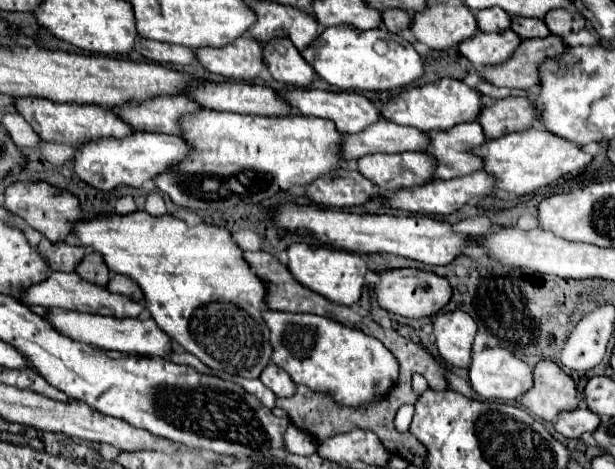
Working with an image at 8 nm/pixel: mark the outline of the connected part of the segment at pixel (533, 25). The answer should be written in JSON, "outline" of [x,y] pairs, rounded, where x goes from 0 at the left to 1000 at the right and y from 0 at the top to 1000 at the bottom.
{"outline":[[[833,34],[833,55],[829,60],[849,81],[885,81],[885,77],[894,72],[891,55],[885,55],[885,43],[878,43],[878,38]]]}

